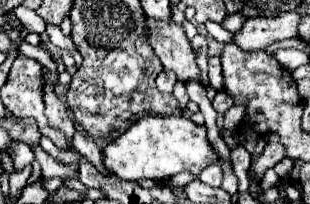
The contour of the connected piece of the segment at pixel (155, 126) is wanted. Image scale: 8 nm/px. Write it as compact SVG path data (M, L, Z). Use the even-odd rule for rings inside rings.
M182 114L170 116L142 116L122 136L110 142L104 150L104 166L122 180L140 178L170 178L184 170L200 174L208 164L216 162L218 154L206 138L206 128L196 126Z

